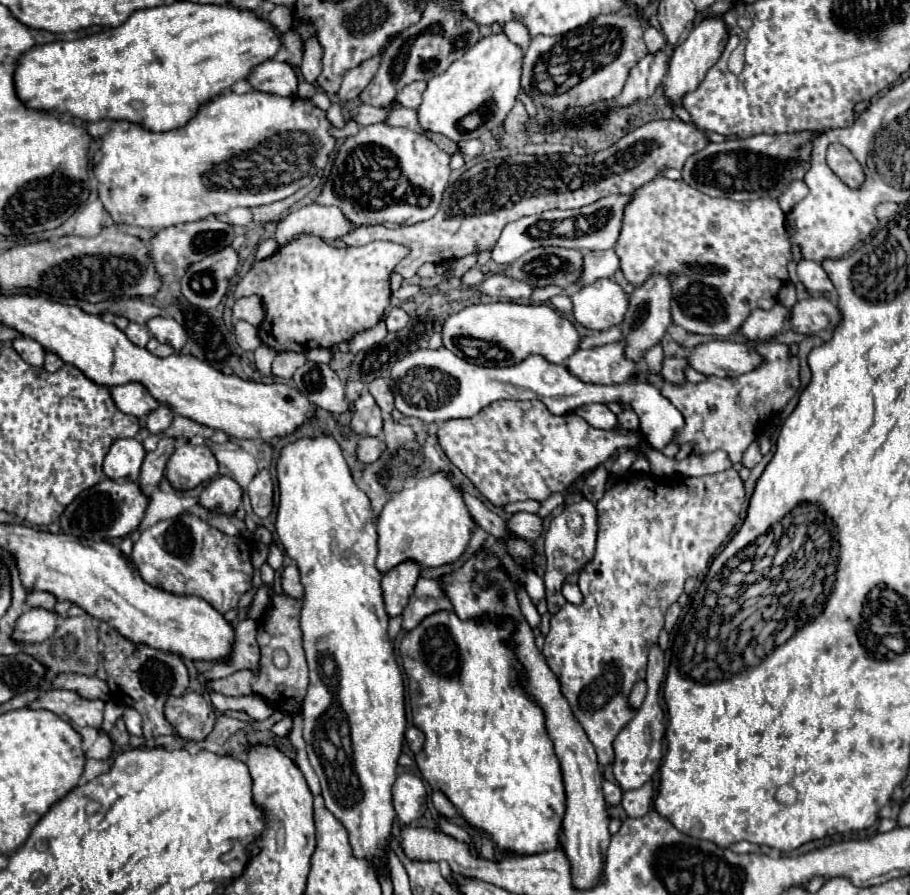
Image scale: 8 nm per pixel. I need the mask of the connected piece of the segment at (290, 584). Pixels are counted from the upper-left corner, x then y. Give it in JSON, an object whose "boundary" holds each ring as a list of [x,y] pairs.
{"boundary":[[[289,564],[283,574],[281,574],[281,586],[283,586],[283,592],[293,596],[293,598],[303,598],[303,586],[301,586],[301,578],[297,574],[297,566],[295,564]]]}

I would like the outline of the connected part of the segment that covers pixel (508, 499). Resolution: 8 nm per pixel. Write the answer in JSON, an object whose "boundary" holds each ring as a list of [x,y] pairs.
{"boundary":[[[497,400],[483,408],[473,418],[459,418],[439,424],[437,432],[439,444],[447,458],[475,484],[475,488],[495,506],[507,506],[519,500],[537,500],[543,502],[553,492],[565,490],[573,480],[577,480],[585,470],[593,470],[605,462],[619,448],[633,448],[633,432],[617,434],[615,430],[599,430],[589,426],[581,416],[555,416],[543,402],[515,402],[515,400]]]}

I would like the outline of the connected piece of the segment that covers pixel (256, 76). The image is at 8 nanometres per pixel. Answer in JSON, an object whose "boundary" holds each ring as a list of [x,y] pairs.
{"boundary":[[[267,60],[259,64],[251,72],[249,82],[253,84],[255,90],[281,94],[281,96],[295,96],[299,84],[295,68],[287,62],[277,62],[277,60]]]}

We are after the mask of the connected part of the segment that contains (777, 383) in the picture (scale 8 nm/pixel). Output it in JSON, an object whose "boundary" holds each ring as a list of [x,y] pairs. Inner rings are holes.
{"boundary":[[[765,342],[753,346],[763,356],[763,366],[739,378],[715,378],[709,376],[707,382],[683,386],[663,384],[661,394],[669,398],[673,406],[677,406],[685,416],[685,428],[675,436],[675,444],[685,444],[689,440],[695,442],[693,452],[713,452],[725,450],[731,462],[741,462],[747,446],[757,438],[757,430],[763,422],[771,420],[797,392],[799,388],[799,362],[795,356],[789,356],[789,348],[785,344]],[[747,428],[753,432],[747,434]],[[745,430],[745,434],[741,434]]]}

